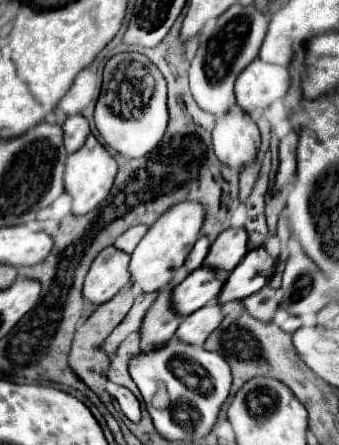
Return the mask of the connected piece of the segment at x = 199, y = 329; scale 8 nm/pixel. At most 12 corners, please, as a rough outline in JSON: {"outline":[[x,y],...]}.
{"outline":[[206,304],[182,320],[176,336],[202,346],[224,320],[222,306]]}

